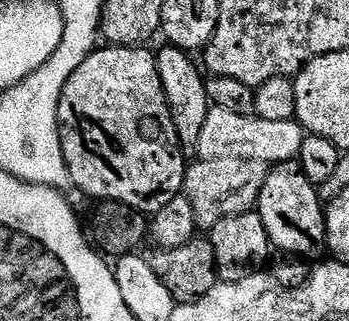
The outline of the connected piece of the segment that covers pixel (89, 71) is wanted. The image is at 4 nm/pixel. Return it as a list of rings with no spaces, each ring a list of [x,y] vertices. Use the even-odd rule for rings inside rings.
[[[110,44],[104,48],[106,50],[94,49],[93,53],[87,56],[87,60],[83,60],[83,64],[79,64],[79,68],[75,68],[75,72],[71,72],[71,80],[67,80],[59,100],[57,128],[61,131],[61,147],[69,169],[69,180],[74,187],[77,185],[83,193],[90,194],[91,197],[97,198],[96,200],[121,202],[123,205],[137,209],[141,214],[152,216],[158,214],[163,208],[167,208],[167,204],[171,204],[171,200],[178,198],[184,191],[187,156],[181,151],[179,136],[175,132],[175,120],[171,120],[171,108],[167,104],[167,96],[163,92],[163,84],[159,80],[159,68],[154,51],[152,49],[149,51],[149,48],[141,46],[114,46]]]

